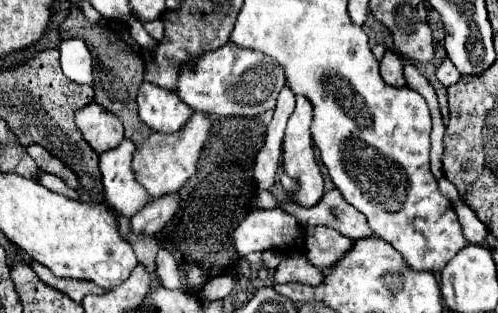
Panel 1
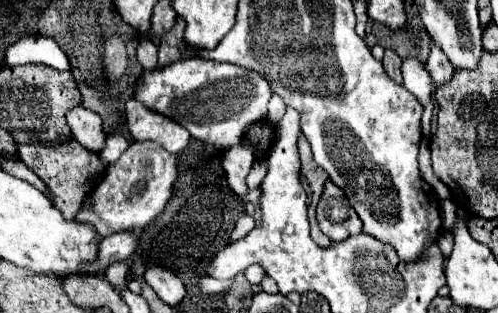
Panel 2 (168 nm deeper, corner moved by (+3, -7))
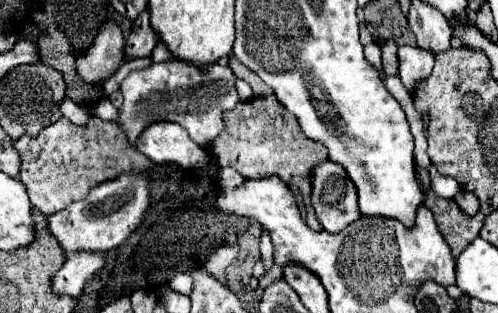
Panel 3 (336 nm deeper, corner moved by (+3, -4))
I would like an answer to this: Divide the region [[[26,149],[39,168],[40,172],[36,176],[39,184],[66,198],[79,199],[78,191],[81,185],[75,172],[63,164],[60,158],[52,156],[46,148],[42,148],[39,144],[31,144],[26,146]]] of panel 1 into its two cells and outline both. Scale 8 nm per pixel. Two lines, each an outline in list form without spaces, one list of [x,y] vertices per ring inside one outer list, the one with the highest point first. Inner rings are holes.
[[[31,144],[26,146],[26,149],[29,156],[35,160],[39,171],[48,172],[48,174],[54,174],[54,176],[61,178],[72,190],[79,191],[81,189],[78,176],[63,164],[60,158],[52,156],[46,148],[42,148],[39,144]]]
[[[40,171],[36,176],[37,182],[45,186],[45,188],[55,192],[57,194],[62,194],[66,198],[79,199],[78,191],[72,190],[70,186],[67,186],[61,178],[54,176],[54,174],[48,174],[48,172]]]

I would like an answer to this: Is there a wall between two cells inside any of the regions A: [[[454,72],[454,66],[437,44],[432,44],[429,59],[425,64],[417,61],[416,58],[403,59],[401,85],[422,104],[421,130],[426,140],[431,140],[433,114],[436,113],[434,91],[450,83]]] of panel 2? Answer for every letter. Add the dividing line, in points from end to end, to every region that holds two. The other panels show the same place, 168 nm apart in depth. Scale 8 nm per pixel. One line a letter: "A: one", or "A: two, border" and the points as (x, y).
A: two, border (425, 64), (424, 68), (431, 79), (434, 90)

